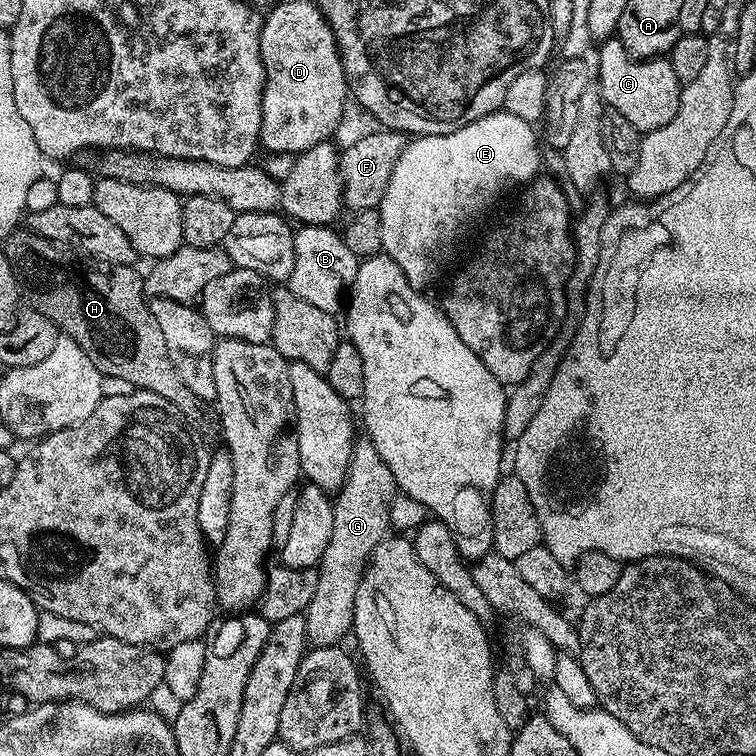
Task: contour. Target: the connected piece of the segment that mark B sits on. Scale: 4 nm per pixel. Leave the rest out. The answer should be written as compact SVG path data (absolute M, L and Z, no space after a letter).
M306 224L294 232L294 270L290 270L287 288L302 302L318 306L318 310L336 314L345 307L346 293L351 289L360 260L346 246L343 235L335 227L322 224Z

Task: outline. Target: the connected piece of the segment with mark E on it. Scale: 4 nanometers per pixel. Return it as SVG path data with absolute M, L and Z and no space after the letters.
M503 110L486 114L478 118L478 122L470 122L453 132L409 139L394 166L394 174L390 174L386 194L378 209L382 218L383 255L398 262L412 288L424 290L435 278L440 268L440 255L455 238L456 231L479 212L486 211L507 188L515 184L524 186L537 179L539 172L536 171L541 168L542 144L537 129L530 122L522 122L522 118Z

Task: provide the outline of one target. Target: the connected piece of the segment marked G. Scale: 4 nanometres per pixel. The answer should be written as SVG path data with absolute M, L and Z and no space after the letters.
M366 438L357 439L352 446L344 485L334 496L334 530L315 573L314 596L303 613L308 643L312 648L339 645L340 639L352 632L354 598L368 568L368 560L374 554L374 546L389 535L390 506L397 493L394 474L390 474L390 466L382 462L382 454L374 450L374 442Z

